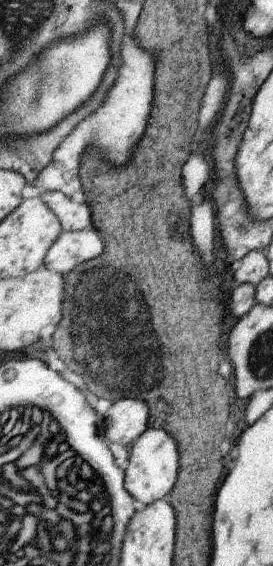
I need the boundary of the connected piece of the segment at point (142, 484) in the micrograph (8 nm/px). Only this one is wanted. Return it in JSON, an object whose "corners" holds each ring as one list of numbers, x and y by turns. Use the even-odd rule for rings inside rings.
{"corners":[[146,428,133,442,128,457,128,467,124,470,124,487,133,497,145,505,157,499,167,499,175,486,180,467,179,447,176,440,164,429]]}

